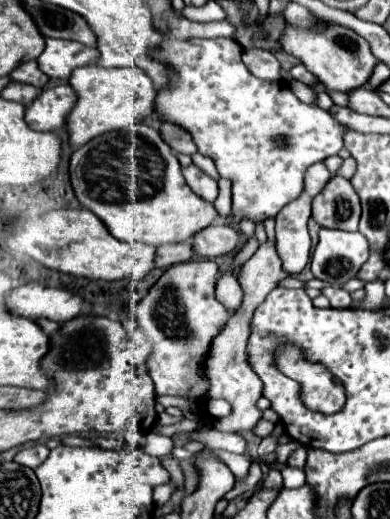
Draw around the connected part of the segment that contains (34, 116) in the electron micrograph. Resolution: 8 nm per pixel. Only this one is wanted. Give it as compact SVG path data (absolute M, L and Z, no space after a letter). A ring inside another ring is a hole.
M60 84L56 88L46 88L28 108L26 108L26 124L32 130L48 132L66 126L66 118L74 108L78 96L68 84Z

